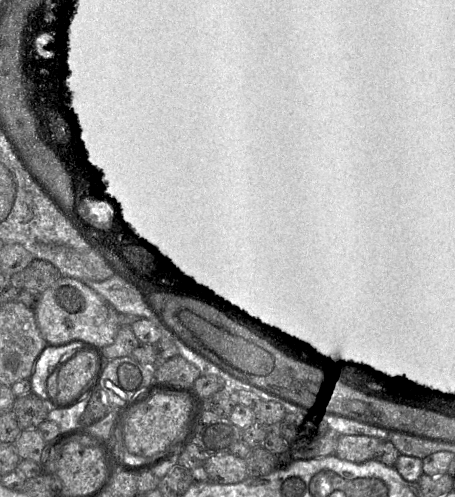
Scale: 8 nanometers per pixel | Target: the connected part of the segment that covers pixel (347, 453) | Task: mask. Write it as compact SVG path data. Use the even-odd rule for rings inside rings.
M344 435L338 437L334 455L352 463L365 463L376 458L383 451L383 441L374 437Z

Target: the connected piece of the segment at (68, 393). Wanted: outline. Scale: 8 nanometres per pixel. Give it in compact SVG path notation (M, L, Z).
M81 352L57 366L46 382L48 404L70 408L84 399L101 370L100 359L90 352Z

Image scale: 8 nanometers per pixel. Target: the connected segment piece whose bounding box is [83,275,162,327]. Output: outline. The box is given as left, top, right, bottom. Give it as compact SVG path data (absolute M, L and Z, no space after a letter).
M112 276L101 282L83 281L103 297L119 314L136 316L162 326L145 307L137 290L123 279Z

